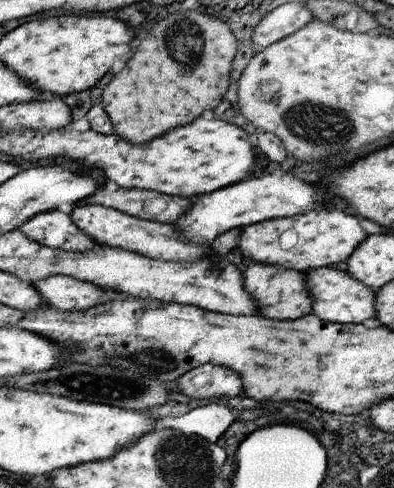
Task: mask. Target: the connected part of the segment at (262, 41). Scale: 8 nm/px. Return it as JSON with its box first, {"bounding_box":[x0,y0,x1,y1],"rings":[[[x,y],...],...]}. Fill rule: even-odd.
{"bounding_box":[251,2,315,50],"rings":[[[301,2],[281,4],[257,22],[257,26],[253,28],[253,34],[251,34],[251,42],[253,42],[255,50],[273,46],[275,42],[297,32],[299,28],[305,28],[311,20],[315,20],[315,18]]]}

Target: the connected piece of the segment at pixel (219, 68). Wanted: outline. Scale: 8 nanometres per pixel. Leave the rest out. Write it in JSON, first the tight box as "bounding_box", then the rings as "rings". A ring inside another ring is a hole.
{"bounding_box":[101,12,235,144],"rings":[[[177,12],[165,16],[161,22],[157,22],[135,46],[135,52],[131,58],[121,66],[121,72],[105,84],[101,94],[103,110],[107,112],[113,130],[117,136],[133,142],[133,144],[149,144],[151,140],[157,140],[163,132],[169,128],[175,128],[179,124],[193,124],[191,120],[197,118],[203,110],[215,110],[221,100],[225,98],[223,92],[227,92],[227,82],[231,82],[231,60],[235,54],[235,36],[231,34],[229,26],[221,22],[219,18],[201,14],[201,12]]]}

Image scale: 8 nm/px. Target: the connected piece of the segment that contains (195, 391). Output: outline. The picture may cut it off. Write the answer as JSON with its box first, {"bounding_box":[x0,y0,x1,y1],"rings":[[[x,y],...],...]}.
{"bounding_box":[171,364,241,400],"rings":[[[203,364],[201,368],[193,368],[193,372],[185,372],[171,386],[185,394],[191,400],[209,400],[209,398],[227,398],[237,396],[241,392],[241,380],[237,372],[229,368],[221,368],[215,364]]]}

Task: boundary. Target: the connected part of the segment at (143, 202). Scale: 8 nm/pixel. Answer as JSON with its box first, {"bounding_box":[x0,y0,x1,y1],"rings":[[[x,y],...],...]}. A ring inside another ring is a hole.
{"bounding_box":[77,180,193,226],"rings":[[[107,180],[101,192],[93,192],[93,196],[87,196],[85,200],[77,202],[77,206],[81,204],[99,204],[129,214],[131,218],[173,226],[173,222],[179,220],[179,216],[191,208],[193,200],[163,196],[157,192],[121,190],[111,180]]]}

